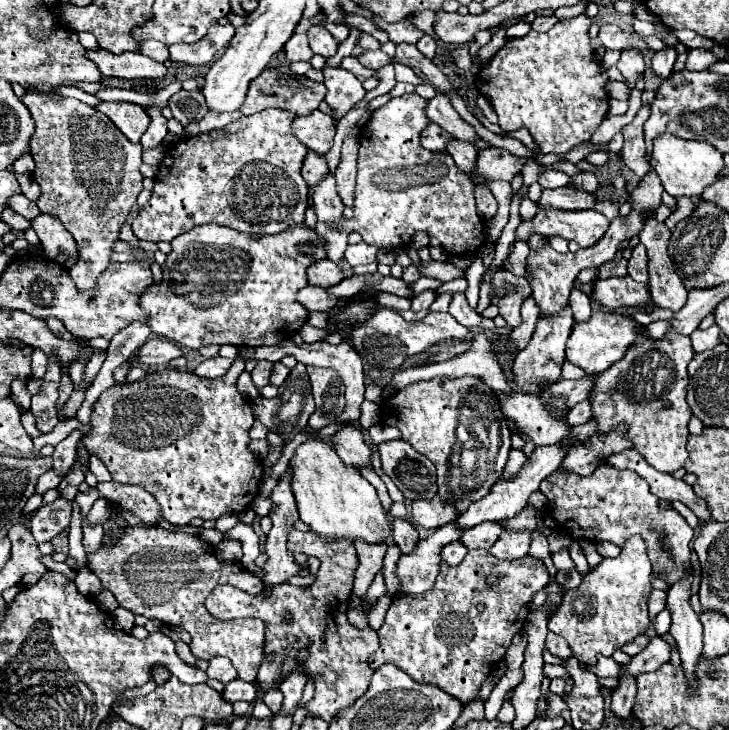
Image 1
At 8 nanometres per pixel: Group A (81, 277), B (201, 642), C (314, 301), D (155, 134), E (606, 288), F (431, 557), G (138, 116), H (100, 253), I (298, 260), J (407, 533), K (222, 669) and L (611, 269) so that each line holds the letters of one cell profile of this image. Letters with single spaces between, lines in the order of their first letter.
A H
B
C
D
E
F
G
I
J
K
L

